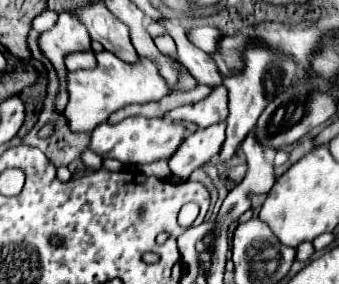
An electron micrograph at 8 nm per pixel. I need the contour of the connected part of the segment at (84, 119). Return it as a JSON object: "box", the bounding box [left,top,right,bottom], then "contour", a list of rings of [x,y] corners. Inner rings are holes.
{"box":[65,50,167,132],"contour":[[[107,50],[95,54],[97,66],[91,70],[77,70],[67,74],[67,94],[69,102],[65,106],[65,116],[71,122],[73,132],[91,132],[95,126],[105,122],[111,112],[127,106],[127,104],[145,104],[153,100],[161,100],[167,94],[167,86],[155,66],[141,58],[139,66],[127,66],[117,56]]]}

